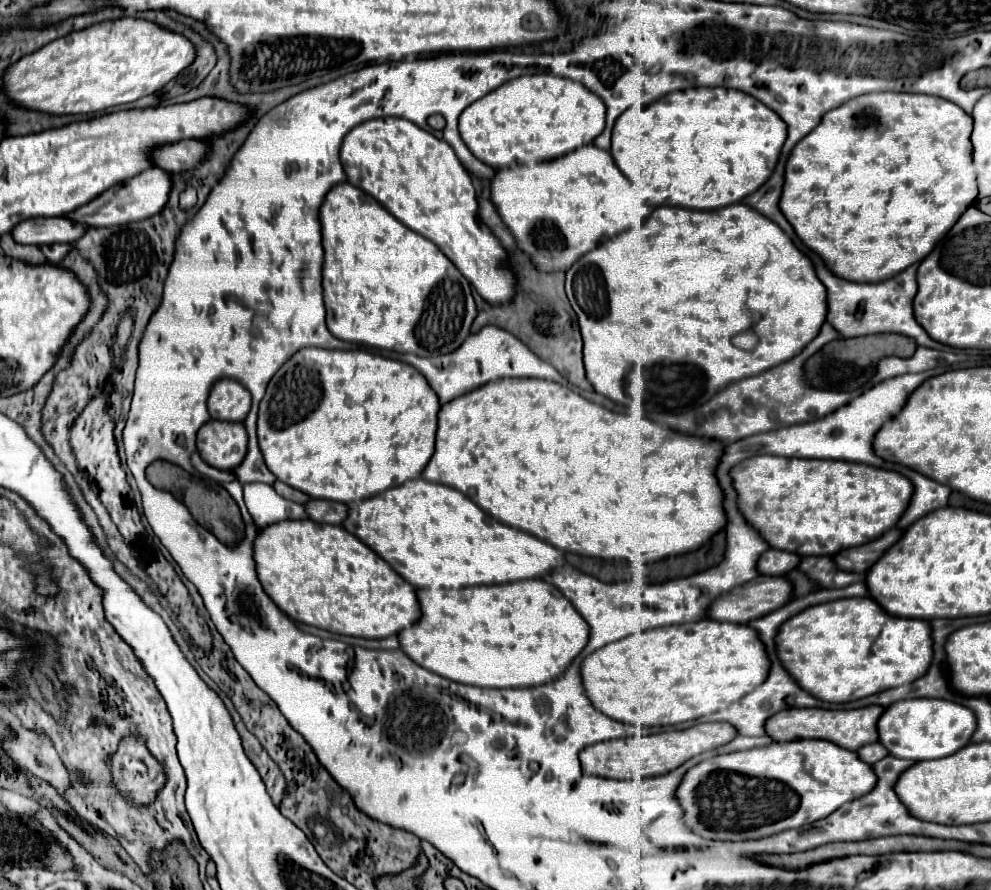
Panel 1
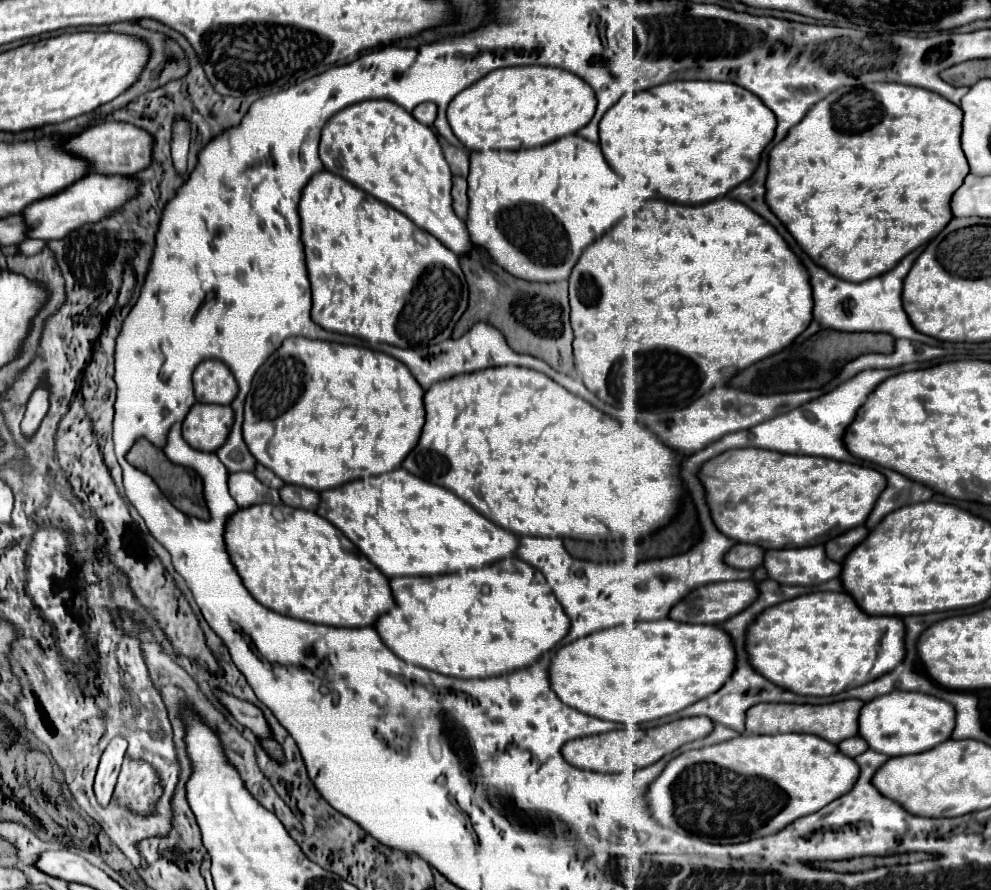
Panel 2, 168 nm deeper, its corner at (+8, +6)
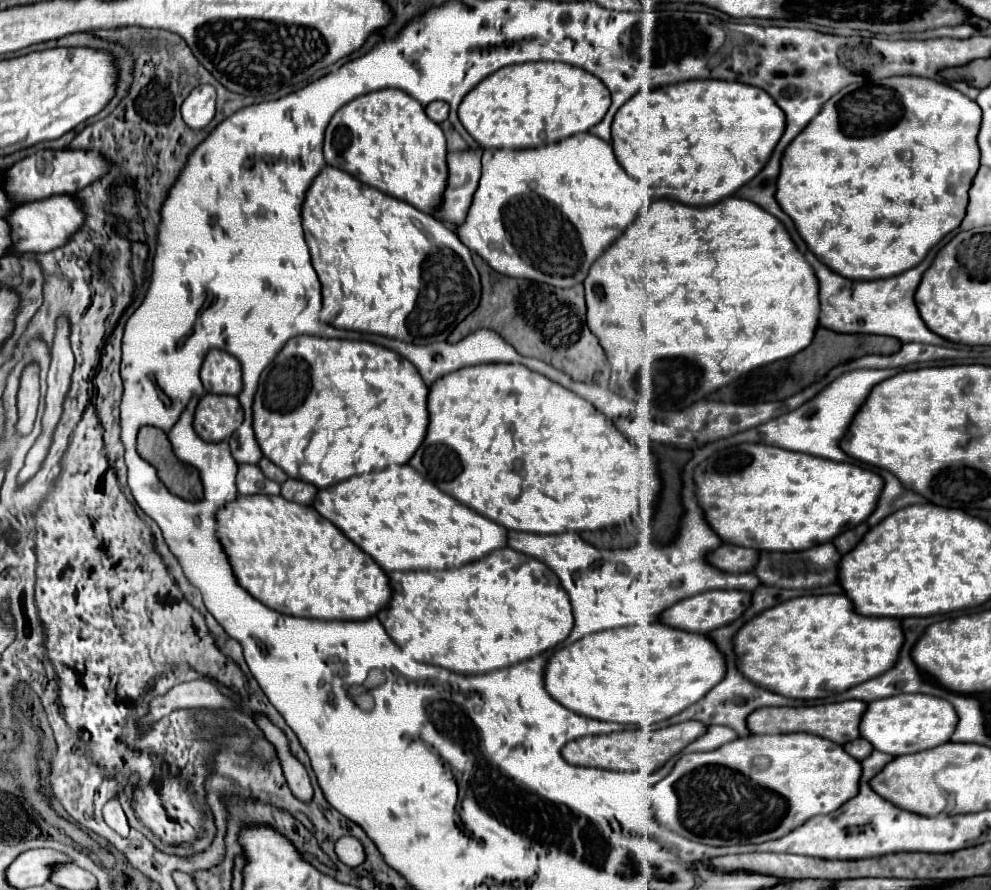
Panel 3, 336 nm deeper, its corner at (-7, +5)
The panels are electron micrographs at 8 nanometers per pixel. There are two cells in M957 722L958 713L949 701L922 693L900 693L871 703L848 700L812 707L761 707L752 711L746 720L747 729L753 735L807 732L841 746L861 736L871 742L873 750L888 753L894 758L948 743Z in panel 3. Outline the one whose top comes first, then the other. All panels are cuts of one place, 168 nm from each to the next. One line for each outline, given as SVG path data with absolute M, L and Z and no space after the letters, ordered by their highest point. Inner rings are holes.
M900 693L868 703L867 710L863 713L862 720L859 723L859 729L861 738L870 741L873 750L888 753L897 758L899 755L915 754L948 743L951 735L955 732L957 722L958 713L955 712L954 706L949 701L922 693Z
M858 700L827 703L826 705L813 705L812 707L761 707L752 711L747 717L746 724L749 733L753 735L807 732L845 746L848 742L859 738L859 723L867 707L868 703L863 703L863 701Z

